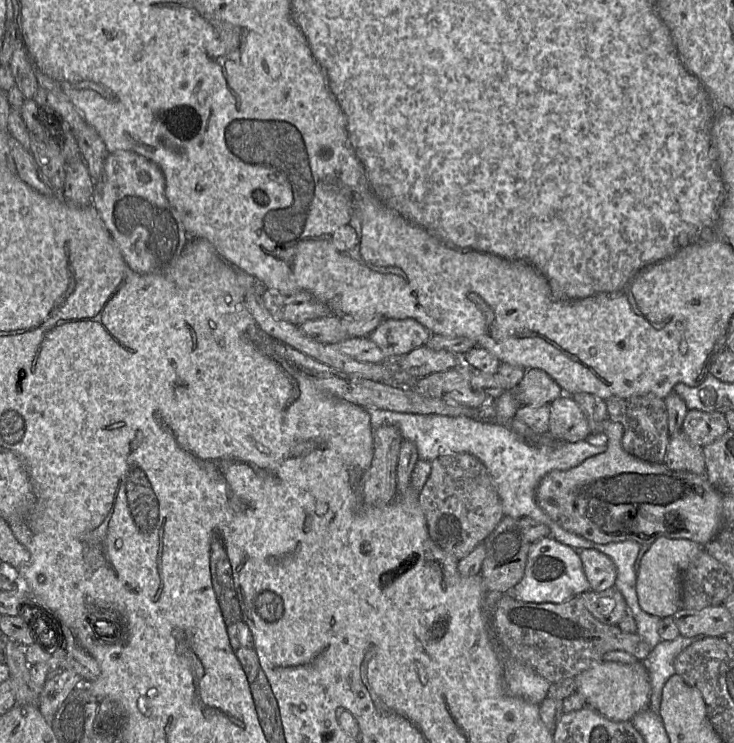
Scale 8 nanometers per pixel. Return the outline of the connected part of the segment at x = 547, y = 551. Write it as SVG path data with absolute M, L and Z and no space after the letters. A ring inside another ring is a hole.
M546 537L531 543L522 579L504 594L522 602L559 604L589 591L590 584L584 574L578 551Z

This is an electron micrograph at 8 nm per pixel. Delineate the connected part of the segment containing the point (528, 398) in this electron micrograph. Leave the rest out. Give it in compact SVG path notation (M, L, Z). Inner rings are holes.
M535 368L526 370L523 379L513 391L521 406L542 406L567 395L545 371Z

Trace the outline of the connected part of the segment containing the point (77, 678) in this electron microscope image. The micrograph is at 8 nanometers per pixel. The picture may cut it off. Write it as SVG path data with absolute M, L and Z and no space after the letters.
M62 670L57 676L46 680L39 694L39 710L47 723L52 724L54 716L61 704L75 688L83 687L83 682L88 681L83 680L80 675L70 670Z

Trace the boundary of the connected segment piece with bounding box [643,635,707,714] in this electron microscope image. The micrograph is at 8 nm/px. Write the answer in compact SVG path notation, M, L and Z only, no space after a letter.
M678 635L674 640L661 641L643 661L650 678L650 702L652 702L654 712L659 714L663 687L667 680L676 674L674 665L676 657L688 646L704 637L707 636L684 637Z

